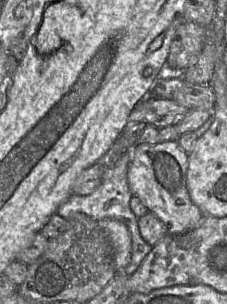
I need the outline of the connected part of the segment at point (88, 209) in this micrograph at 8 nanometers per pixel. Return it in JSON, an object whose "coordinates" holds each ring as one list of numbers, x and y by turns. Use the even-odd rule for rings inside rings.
{"coordinates":[[118,137,108,152,96,163,102,164,104,166,101,185,89,195,72,194,57,209,57,213,64,218,69,218,75,213,83,213,96,221,109,218,123,222,128,227,132,240,131,260,124,270,124,273,127,276,134,274,134,272,139,268,145,257,151,252,153,248,153,246,148,244,141,236,138,225,138,218,130,208,132,192,129,188,127,180,129,162,130,154,129,152,123,153,123,147,121,147,121,141]]}

